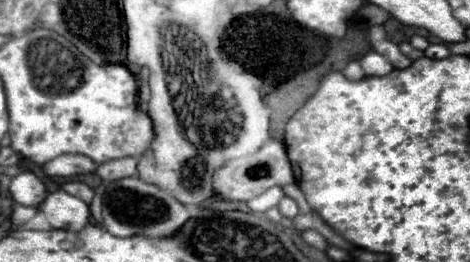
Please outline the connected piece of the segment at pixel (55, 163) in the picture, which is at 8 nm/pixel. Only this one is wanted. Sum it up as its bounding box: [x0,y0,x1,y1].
[43,154,97,178]

